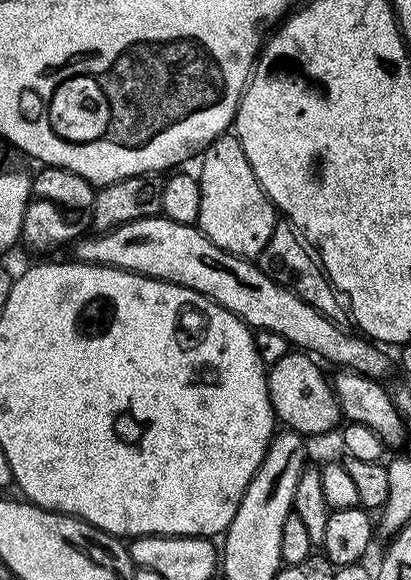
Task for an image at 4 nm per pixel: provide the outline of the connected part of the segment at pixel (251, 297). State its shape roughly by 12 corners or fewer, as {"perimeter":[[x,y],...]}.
{"perimeter":[[163,214],[75,241],[81,264],[186,286],[337,369],[387,358]]}

